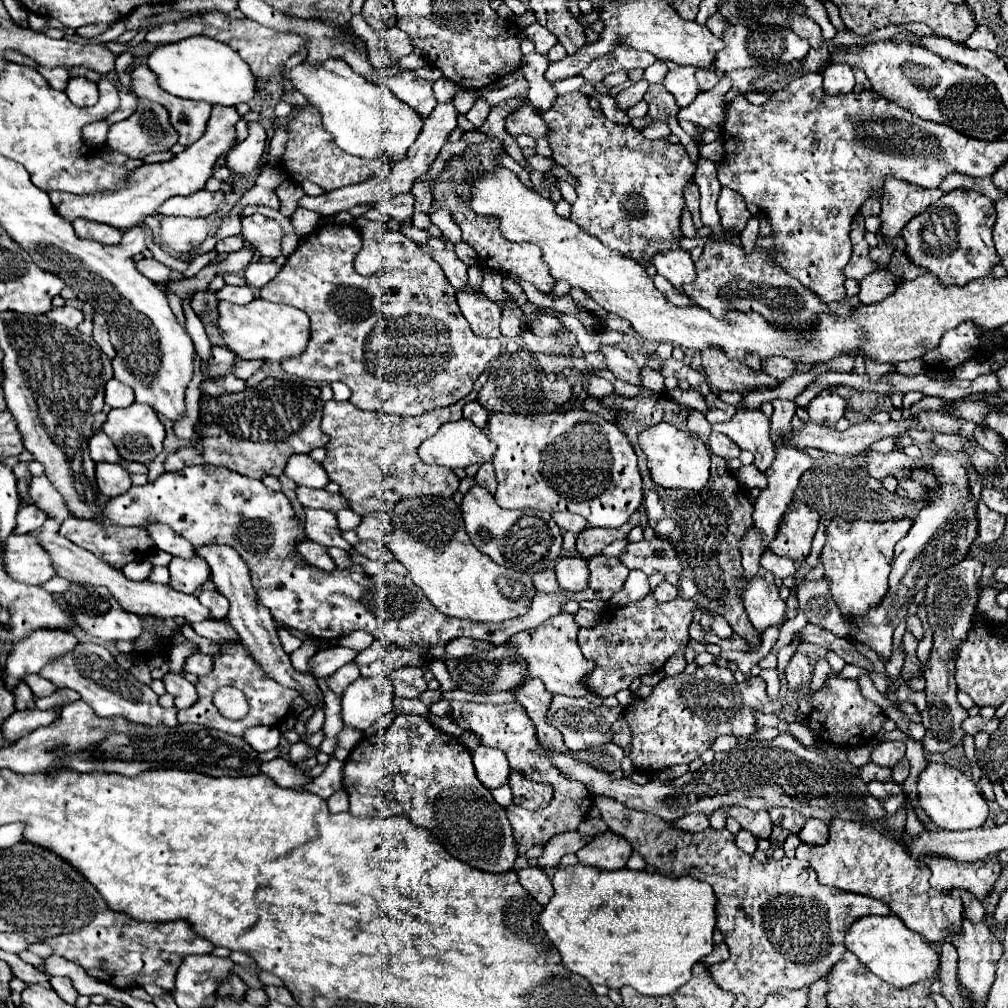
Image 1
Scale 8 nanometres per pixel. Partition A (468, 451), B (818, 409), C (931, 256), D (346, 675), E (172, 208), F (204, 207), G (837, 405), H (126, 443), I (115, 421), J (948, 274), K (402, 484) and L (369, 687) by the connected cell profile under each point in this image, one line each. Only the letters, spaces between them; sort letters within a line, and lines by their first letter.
A
B G
C J
D
E F
H I
K
L

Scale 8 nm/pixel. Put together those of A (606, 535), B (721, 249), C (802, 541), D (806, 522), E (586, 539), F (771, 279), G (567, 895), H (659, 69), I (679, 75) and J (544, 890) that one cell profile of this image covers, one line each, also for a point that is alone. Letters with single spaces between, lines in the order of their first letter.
A E
B F
C D
G
H
I
J

